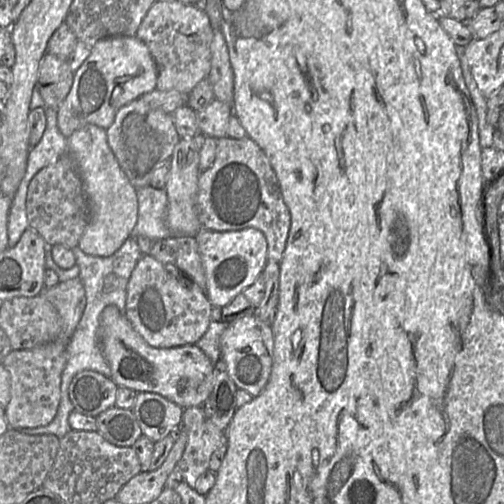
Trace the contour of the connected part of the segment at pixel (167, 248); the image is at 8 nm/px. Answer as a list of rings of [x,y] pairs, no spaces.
[[[174,236],[157,240],[149,255],[164,265],[175,266],[177,272],[193,279],[206,292],[205,272],[194,237]]]

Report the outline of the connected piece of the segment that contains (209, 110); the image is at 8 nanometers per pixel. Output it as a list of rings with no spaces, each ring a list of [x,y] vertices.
[[[214,99],[204,110],[196,112],[200,132],[207,137],[228,137],[228,122],[232,115],[232,105]]]

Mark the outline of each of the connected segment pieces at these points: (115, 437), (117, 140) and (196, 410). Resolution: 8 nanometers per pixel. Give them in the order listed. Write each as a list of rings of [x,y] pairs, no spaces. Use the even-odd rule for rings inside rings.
[[[114,406],[95,418],[97,432],[113,445],[132,447],[143,436],[131,409],[122,409]]]
[[[137,98],[122,106],[113,123],[105,130],[108,145],[130,183],[137,189],[150,184],[153,172],[170,159],[179,136],[171,113],[150,107]]]
[[[200,406],[184,408],[182,425],[188,435],[187,444],[177,468],[183,481],[195,489],[197,479],[209,469],[210,458],[222,444],[227,444],[226,430],[221,430],[210,422]]]

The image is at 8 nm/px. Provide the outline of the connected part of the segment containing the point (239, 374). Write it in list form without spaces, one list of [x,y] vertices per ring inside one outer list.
[[[253,314],[228,323],[220,337],[221,358],[227,373],[238,389],[245,390],[253,397],[266,386],[273,364],[274,337],[271,325],[258,320]]]

